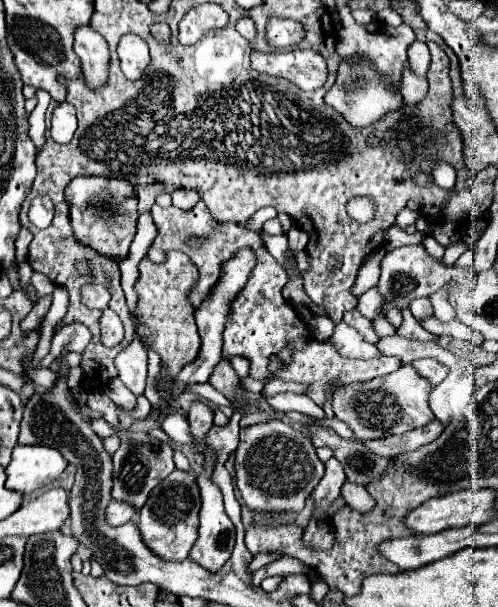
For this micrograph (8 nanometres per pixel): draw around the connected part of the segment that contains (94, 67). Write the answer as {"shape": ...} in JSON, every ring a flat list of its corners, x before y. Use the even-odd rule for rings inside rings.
{"shape":[[78,26,74,32,74,52,82,60,86,82,92,90,104,86,108,78,108,44,90,26]]}

